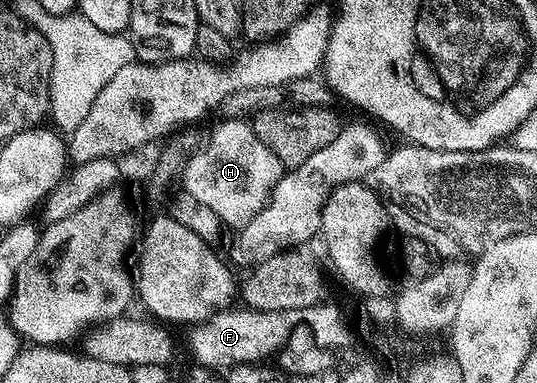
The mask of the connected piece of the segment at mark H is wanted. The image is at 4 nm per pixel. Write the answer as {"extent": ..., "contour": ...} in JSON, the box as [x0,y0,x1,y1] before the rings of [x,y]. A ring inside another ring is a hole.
{"extent":[180,117,284,228],"contour":[[[227,117],[186,162],[180,176],[181,186],[200,205],[204,205],[227,228],[248,225],[270,199],[272,189],[282,180],[284,168],[280,157],[256,137],[245,118]],[[246,121],[246,123],[245,123]]]}

